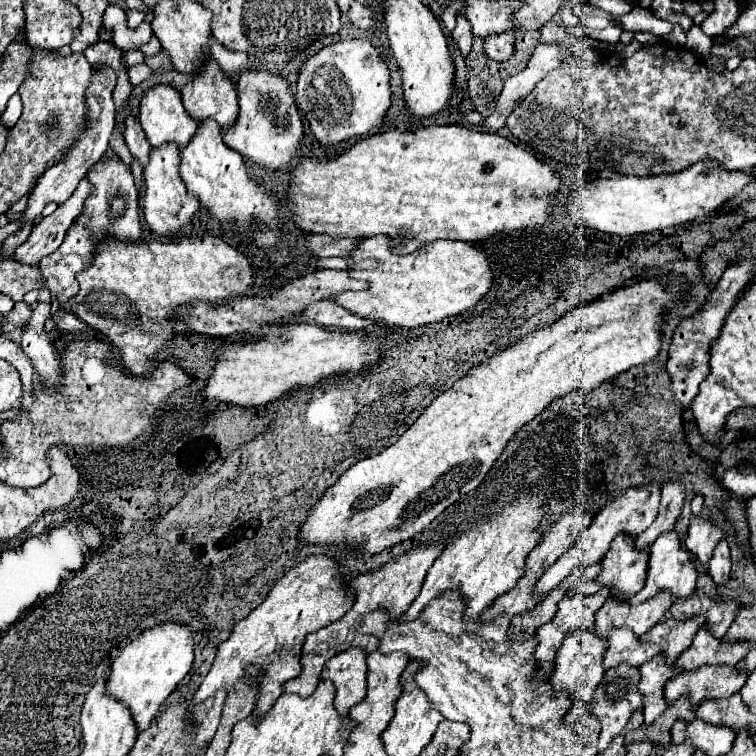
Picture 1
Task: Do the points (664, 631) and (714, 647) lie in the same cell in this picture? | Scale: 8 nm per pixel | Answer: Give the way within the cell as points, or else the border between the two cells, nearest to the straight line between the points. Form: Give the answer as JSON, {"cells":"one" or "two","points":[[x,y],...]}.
{"cells":"two","points":[[676,663],[677,658],[685,650],[688,650],[689,646],[692,646],[697,630],[700,630],[701,626],[705,625]]}

